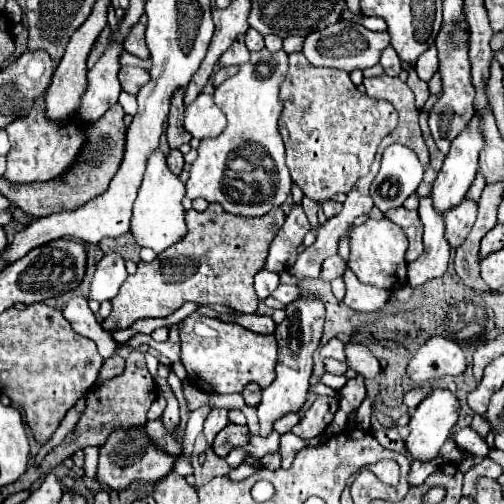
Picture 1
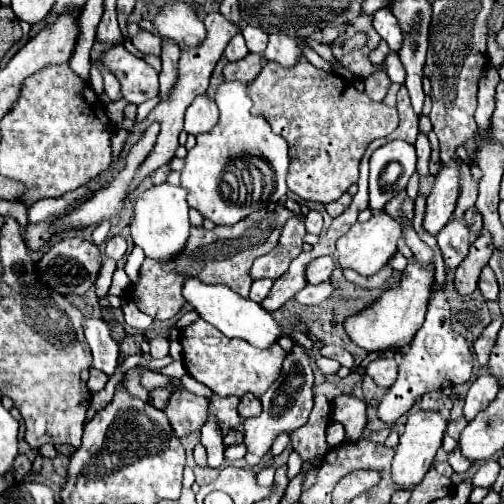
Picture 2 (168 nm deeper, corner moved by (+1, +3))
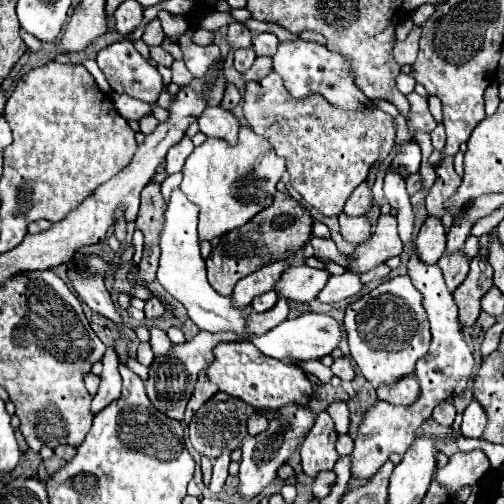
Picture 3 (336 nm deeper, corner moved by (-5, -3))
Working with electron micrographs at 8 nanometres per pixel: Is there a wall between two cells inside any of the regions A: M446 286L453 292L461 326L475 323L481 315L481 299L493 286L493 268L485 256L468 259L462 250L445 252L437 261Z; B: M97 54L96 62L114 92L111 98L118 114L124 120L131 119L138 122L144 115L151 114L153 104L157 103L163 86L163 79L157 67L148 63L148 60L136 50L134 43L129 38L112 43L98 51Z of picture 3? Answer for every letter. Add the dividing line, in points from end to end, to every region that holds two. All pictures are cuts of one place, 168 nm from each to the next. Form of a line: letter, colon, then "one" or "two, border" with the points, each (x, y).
A: two, border (470, 259), (469, 268), (463, 280), (452, 291)
B: two, border (114, 93), (125, 93), (152, 105)

